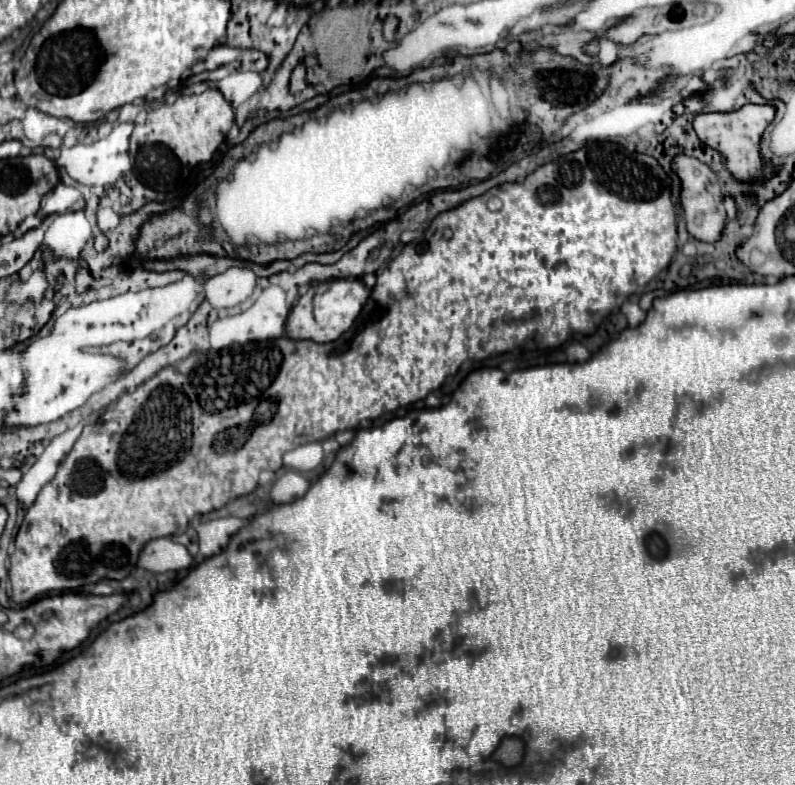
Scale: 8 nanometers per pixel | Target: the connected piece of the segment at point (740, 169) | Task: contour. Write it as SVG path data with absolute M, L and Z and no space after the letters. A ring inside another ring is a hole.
M744 105L742 109L738 111L732 111L732 113L700 113L694 117L694 131L698 133L700 141L704 141L706 145L710 145L712 149L720 151L724 157L726 157L726 167L732 171L732 175L740 181L752 181L752 179L760 179L762 175L764 177L770 177L770 169L764 169L764 161L760 157L760 151L758 151L758 143L760 143L760 135L762 131L766 129L766 125L774 119L774 107L772 105Z

